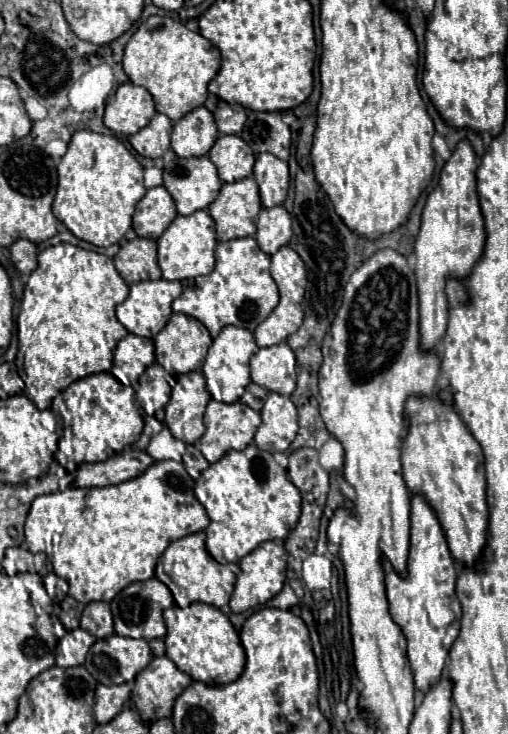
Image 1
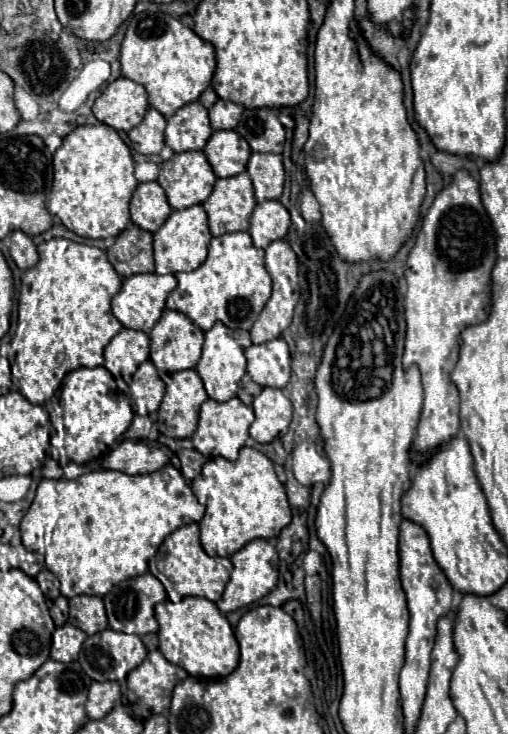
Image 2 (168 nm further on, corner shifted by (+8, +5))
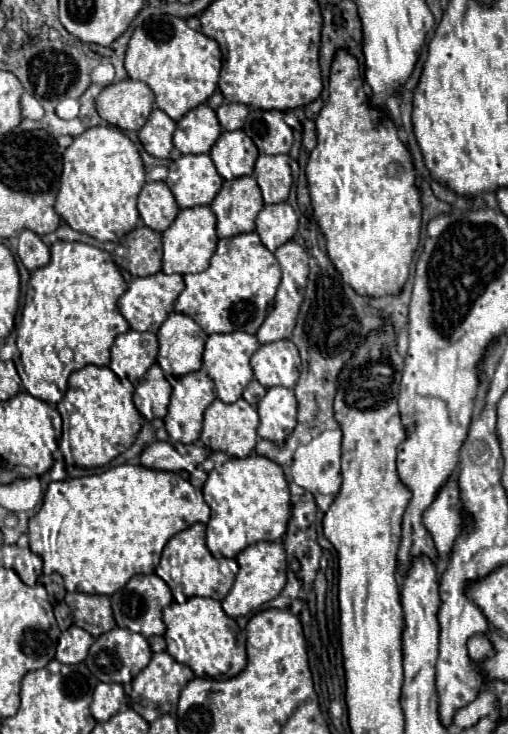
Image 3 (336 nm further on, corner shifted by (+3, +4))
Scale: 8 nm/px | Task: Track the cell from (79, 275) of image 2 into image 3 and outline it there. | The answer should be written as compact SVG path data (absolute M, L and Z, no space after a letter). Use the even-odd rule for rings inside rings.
M57 241L51 245L51 261L31 273L23 325L16 328L20 360L16 364L22 386L33 397L57 404L67 389L69 373L85 365L109 365L109 349L129 323L117 309L117 299L127 283L113 257L87 243Z

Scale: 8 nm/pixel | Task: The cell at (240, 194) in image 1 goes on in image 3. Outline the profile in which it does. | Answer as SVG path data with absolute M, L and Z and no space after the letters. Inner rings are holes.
M253 177L225 181L211 203L217 217L217 237L233 237L255 231L255 217L263 207L259 185Z

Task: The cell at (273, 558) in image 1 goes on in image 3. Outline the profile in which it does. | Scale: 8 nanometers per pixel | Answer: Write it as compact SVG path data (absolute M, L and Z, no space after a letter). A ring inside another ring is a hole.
M267 541L253 543L237 555L237 563L239 563L239 573L237 573L235 585L231 587L231 591L223 599L223 611L229 617L247 615L253 609L261 607L263 603L271 601L273 597L277 597L281 593L285 579L287 579L285 577L287 559L285 559L285 549L281 543L267 543Z

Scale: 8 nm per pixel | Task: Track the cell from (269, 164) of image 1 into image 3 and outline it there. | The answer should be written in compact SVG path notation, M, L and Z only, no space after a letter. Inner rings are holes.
M261 153L255 163L255 173L263 201L265 203L279 203L285 201L293 183L291 169L289 169L289 155L265 155Z

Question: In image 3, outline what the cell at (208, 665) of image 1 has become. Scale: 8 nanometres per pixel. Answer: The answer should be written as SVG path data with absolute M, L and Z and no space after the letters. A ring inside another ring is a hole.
M190 597L183 605L171 603L163 609L163 623L167 625L165 641L167 653L175 661L191 667L197 677L235 677L247 665L245 635L241 635L235 619L225 615L219 601L208 597Z

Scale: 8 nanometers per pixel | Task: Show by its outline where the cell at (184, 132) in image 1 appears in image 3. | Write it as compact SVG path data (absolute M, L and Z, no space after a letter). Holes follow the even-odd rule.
M197 105L181 121L177 121L173 145L181 153L209 153L219 135L221 125L215 117L215 111L207 105Z

